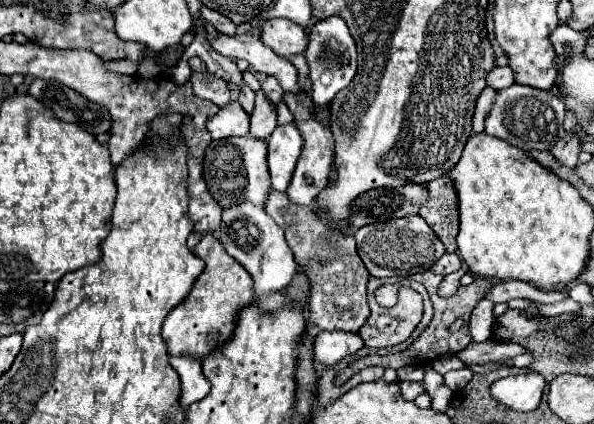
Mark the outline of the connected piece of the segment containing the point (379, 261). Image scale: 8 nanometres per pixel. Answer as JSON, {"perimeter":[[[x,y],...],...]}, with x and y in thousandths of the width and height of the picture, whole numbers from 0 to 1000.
{"perimeter":[[[705,512],[658,517],[652,526],[614,531],[598,545],[601,597],[614,620],[625,653],[685,653],[705,639],[726,634],[729,620],[749,597],[746,573],[729,550],[729,540]]]}

